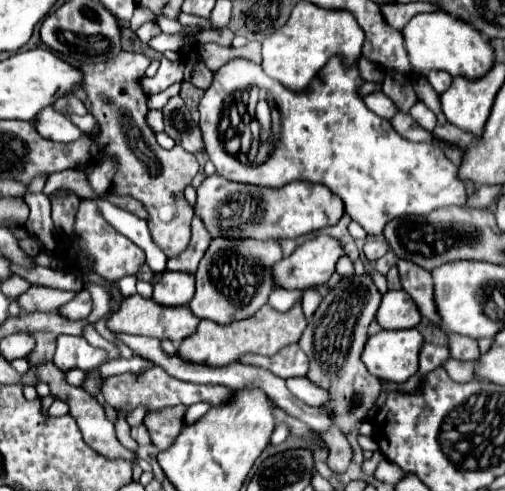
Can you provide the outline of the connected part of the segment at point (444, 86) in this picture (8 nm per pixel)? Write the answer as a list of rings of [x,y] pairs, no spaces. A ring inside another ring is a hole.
[[[432,70],[426,74],[428,76],[428,82],[432,84],[432,88],[438,92],[438,94],[444,94],[444,90],[448,90],[448,86],[452,84],[452,76],[448,72],[438,72],[438,70]]]

